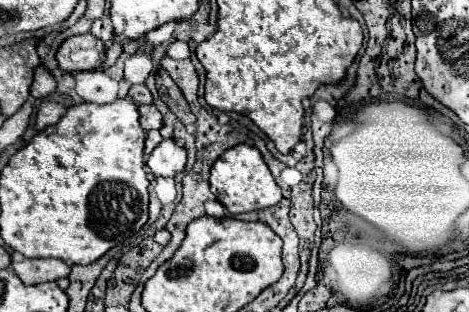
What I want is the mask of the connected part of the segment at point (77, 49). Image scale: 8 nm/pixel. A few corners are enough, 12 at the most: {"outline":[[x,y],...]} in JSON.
{"outline":[[90,32],[66,38],[58,66],[66,72],[94,70],[104,42]]}

